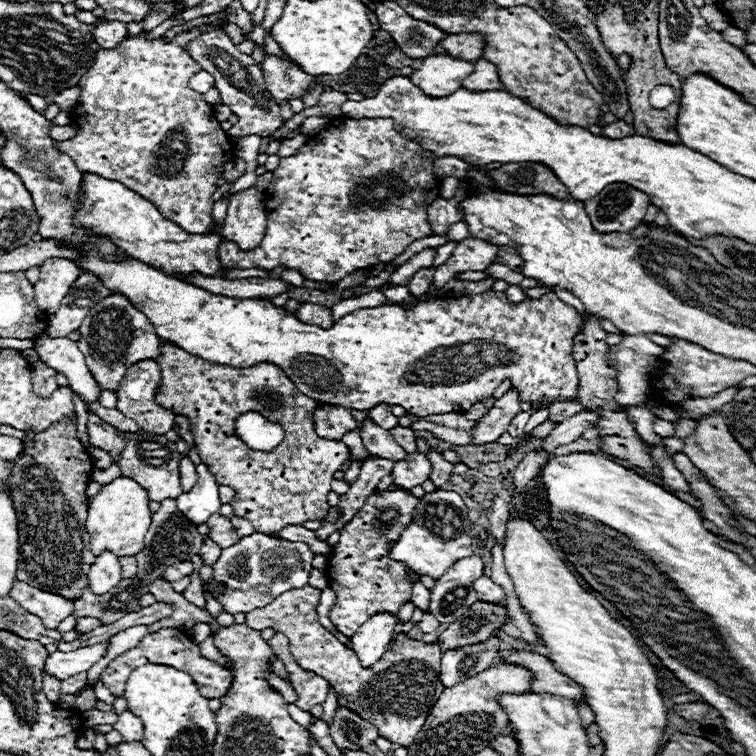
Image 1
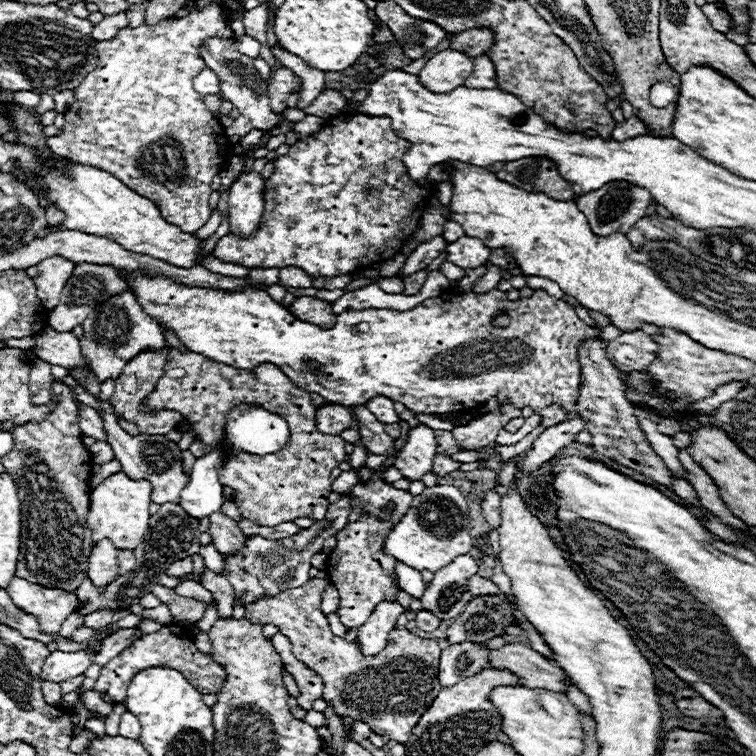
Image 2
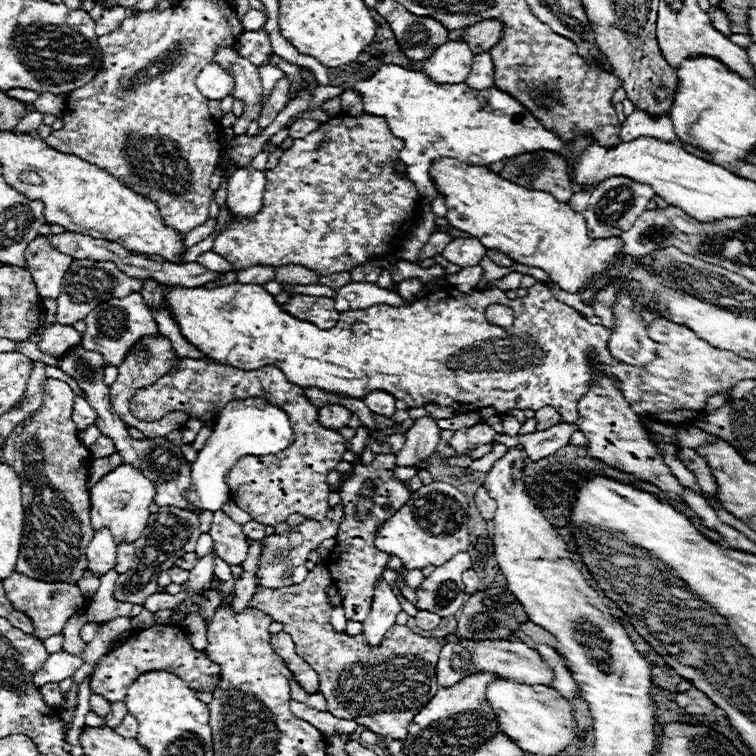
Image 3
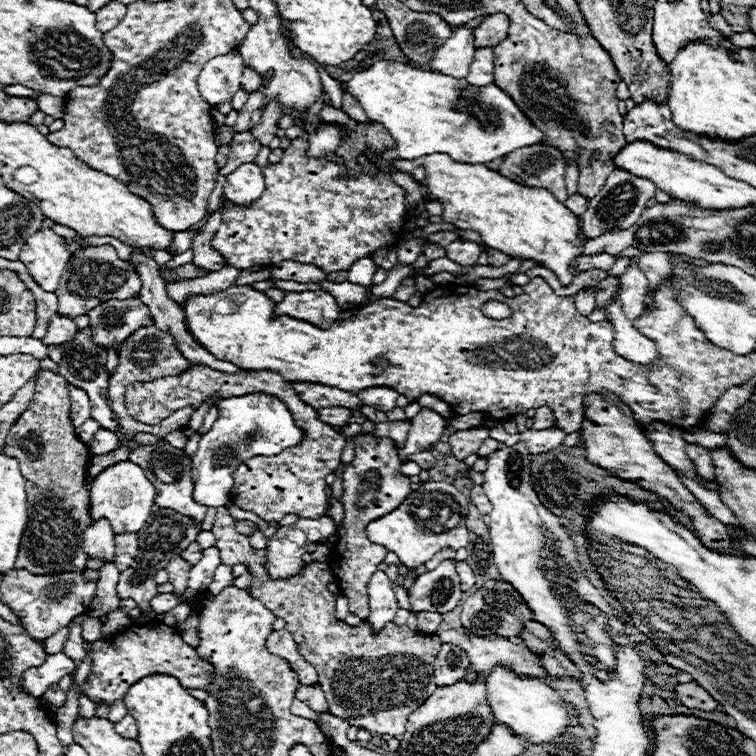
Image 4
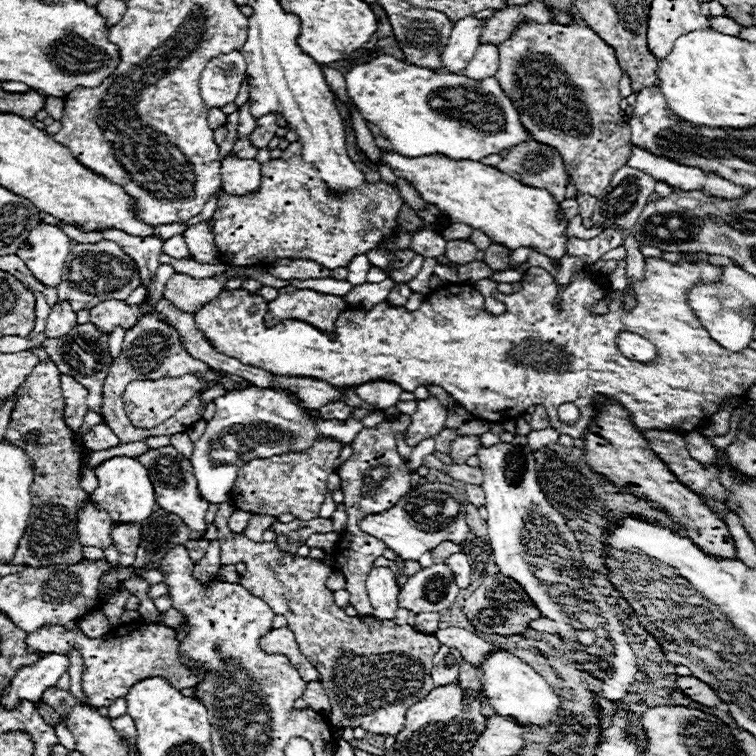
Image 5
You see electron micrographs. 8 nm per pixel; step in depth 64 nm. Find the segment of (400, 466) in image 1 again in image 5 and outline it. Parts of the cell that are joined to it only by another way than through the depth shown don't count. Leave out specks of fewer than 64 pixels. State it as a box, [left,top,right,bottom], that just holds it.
[406,396,448,446]

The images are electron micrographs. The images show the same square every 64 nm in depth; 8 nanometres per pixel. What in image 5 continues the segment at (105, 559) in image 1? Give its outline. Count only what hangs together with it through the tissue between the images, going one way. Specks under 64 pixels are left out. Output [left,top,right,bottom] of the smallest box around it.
[78,496,112,548]

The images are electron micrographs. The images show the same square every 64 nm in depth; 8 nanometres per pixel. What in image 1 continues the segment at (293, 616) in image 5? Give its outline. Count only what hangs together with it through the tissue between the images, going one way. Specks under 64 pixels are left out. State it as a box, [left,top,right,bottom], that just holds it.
[208,514,444,746]

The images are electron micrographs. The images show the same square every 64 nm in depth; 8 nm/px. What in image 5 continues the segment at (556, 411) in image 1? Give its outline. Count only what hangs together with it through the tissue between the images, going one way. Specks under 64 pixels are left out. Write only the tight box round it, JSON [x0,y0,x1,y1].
[530,406,550,430]

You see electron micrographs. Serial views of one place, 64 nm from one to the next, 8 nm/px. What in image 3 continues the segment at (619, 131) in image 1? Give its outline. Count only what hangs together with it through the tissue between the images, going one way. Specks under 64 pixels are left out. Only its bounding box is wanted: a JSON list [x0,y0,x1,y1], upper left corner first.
[620,110,712,162]

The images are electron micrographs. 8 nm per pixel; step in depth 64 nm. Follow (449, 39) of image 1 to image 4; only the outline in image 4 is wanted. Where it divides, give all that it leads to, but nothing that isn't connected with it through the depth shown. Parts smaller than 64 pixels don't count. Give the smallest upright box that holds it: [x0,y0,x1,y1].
[476,12,510,48]

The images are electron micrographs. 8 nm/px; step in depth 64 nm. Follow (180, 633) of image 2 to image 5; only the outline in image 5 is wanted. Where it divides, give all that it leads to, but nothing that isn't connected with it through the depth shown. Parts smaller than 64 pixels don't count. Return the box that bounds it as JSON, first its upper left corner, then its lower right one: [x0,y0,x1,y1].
[26,624,202,708]

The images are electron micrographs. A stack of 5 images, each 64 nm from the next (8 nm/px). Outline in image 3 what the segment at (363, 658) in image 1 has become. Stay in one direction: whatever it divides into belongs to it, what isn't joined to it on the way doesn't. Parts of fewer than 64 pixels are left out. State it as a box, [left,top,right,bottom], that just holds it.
[362,578,402,646]

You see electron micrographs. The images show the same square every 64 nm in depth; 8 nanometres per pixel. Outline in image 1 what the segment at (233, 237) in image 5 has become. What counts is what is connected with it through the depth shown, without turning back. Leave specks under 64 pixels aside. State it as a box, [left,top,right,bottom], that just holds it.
[218,116,440,282]

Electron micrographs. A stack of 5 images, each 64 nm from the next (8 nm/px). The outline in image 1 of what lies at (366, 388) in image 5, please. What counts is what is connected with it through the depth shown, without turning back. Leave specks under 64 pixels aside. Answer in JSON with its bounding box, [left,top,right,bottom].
[368,404,398,430]

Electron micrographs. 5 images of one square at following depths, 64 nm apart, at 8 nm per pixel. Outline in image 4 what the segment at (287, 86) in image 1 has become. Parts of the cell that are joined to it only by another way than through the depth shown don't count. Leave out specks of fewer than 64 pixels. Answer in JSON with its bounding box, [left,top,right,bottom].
[250,102,282,146]

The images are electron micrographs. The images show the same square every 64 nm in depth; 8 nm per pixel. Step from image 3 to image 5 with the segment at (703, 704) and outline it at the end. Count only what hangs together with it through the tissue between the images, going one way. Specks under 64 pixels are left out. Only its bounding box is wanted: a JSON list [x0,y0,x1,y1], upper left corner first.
[676,676,720,706]

